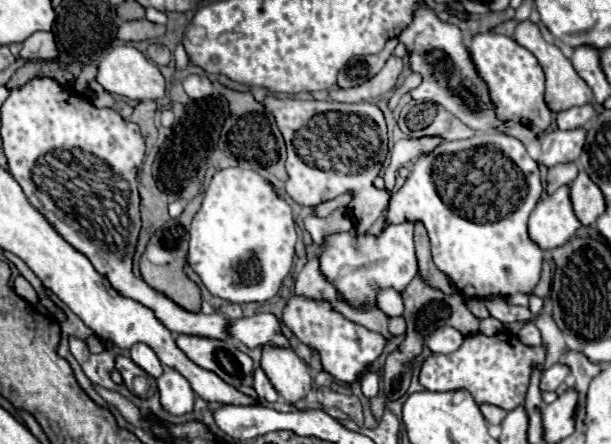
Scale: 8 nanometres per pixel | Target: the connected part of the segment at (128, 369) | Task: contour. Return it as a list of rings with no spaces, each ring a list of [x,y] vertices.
[[[116,356],[116,370],[122,374],[124,378],[124,384],[128,386],[128,390],[132,390],[132,380],[136,376],[148,376],[140,366],[136,366],[130,358],[126,356]]]

